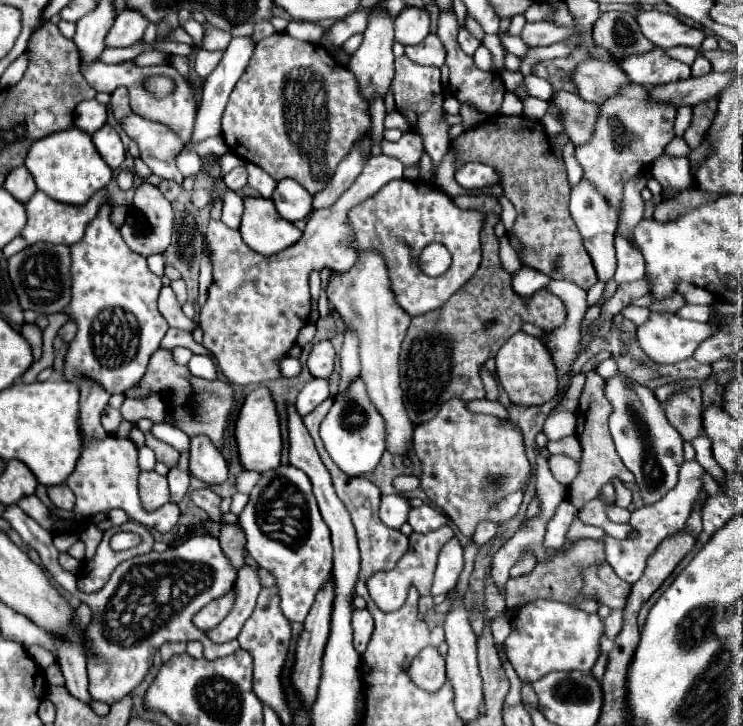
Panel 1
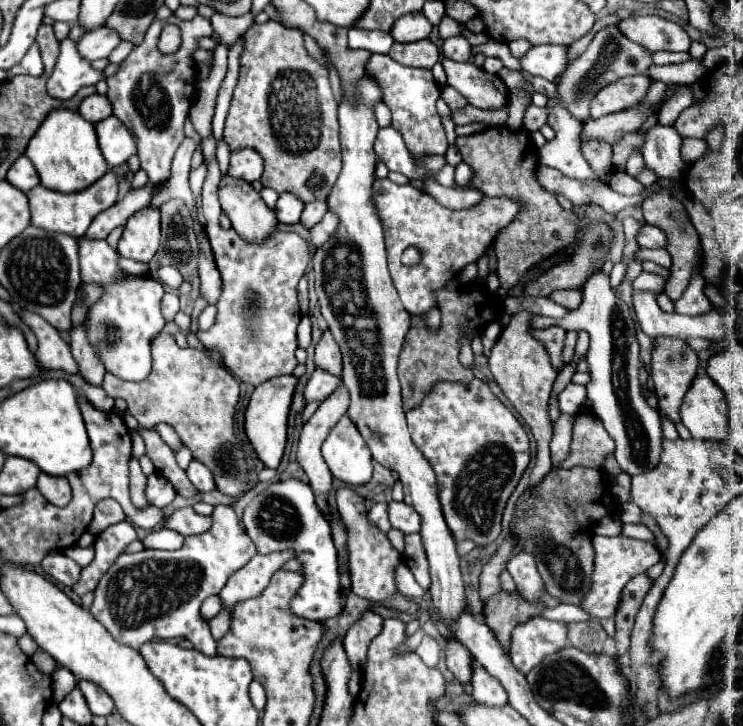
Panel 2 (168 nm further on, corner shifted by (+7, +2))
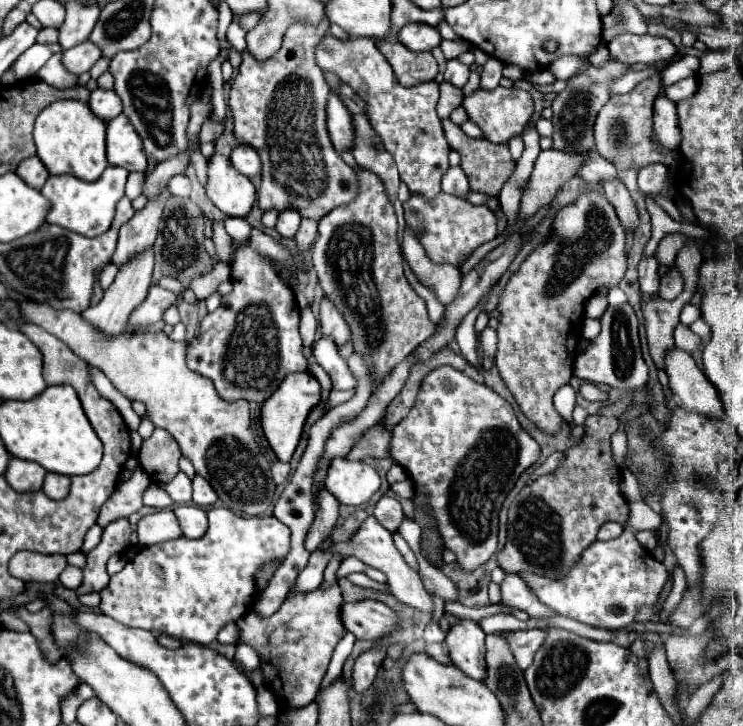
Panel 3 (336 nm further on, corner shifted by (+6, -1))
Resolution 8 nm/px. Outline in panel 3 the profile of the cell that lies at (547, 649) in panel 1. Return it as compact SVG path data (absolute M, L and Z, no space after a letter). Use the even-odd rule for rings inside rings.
M524 629L524 631L508 631L504 633L518 667L524 671L532 659L534 653L538 651L538 647L542 647L542 639L546 637L546 633L542 629Z

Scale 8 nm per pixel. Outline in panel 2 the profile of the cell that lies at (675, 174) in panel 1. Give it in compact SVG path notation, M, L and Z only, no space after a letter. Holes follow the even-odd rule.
M657 124L647 132L641 154L645 158L645 166L651 172L655 172L657 178L677 182L687 170L687 164L683 162L679 148L681 148L681 136L675 132L675 128Z

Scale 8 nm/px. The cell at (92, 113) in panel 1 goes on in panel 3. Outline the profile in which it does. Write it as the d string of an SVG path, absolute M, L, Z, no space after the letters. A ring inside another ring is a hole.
M98 87L96 91L92 91L88 103L92 111L104 121L112 121L114 117L122 113L122 99L114 91L108 91L108 89Z

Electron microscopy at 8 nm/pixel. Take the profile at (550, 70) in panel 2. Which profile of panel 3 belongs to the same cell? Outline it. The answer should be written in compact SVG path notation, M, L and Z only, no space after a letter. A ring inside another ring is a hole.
M558 59L554 65L550 65L550 71L558 77L558 79L568 79L570 75L576 73L576 69L580 67L580 63L584 63L586 59Z

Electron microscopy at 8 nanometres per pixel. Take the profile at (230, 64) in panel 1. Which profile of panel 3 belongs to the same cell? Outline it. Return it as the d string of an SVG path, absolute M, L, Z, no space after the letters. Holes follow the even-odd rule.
M166 187L158 199L148 201L148 205L142 211L138 211L120 229L118 247L116 247L116 253L112 255L112 263L118 269L122 269L126 263L130 263L130 259L136 259L138 255L142 255L144 251L148 251L154 245L154 239L158 235L160 215L162 215L164 203L168 199L170 199L170 191Z

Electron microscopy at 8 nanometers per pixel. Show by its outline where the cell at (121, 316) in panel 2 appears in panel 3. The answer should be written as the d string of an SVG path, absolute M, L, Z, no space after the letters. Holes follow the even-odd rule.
M152 285L144 303L134 309L134 315L130 315L130 325L126 327L126 331L138 331L142 327L158 323L162 319L162 313L174 303L176 303L176 295L172 291Z

